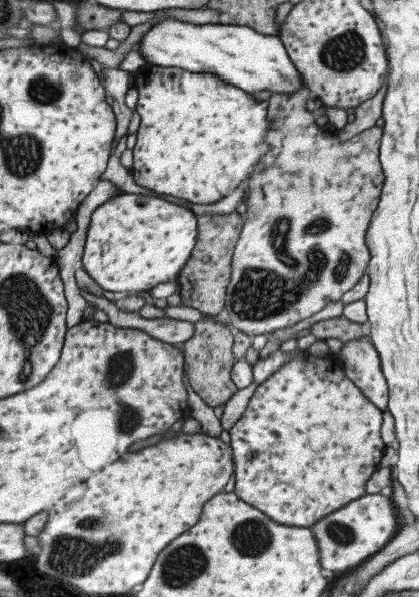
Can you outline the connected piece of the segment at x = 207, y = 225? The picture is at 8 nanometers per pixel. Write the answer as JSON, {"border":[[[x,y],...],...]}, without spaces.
{"border":[[[238,212],[222,216],[198,215],[197,244],[184,271],[178,276],[182,303],[198,309],[200,313],[216,316],[225,308],[228,284],[231,280],[231,261],[237,238],[240,237],[244,218]]]}

